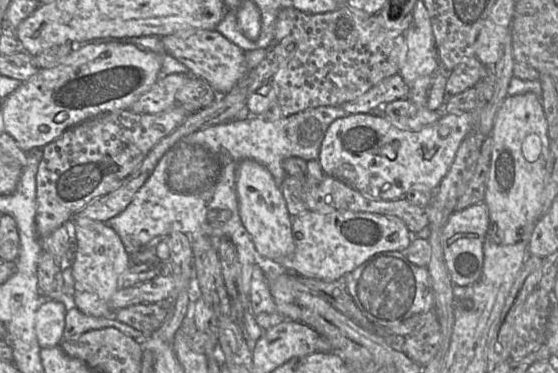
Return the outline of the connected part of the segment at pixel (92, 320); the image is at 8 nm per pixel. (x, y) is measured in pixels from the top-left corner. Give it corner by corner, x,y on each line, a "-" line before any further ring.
69,304
67,306
67,313
65,316
65,328
63,332
63,337
66,340
77,339
83,333
102,329
106,327
114,327
121,332
133,337
140,342
143,337
142,332
139,330
118,321
114,314
109,314
107,316
95,317
83,313
76,307
71,307

